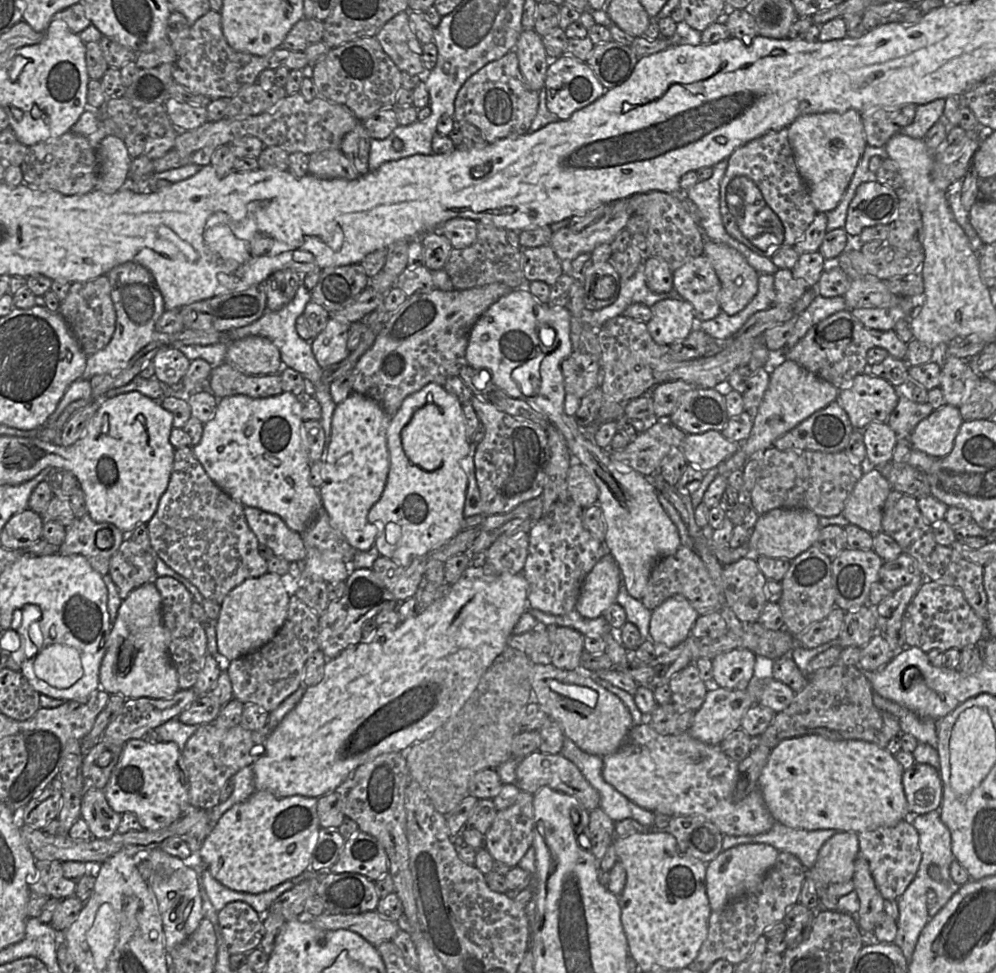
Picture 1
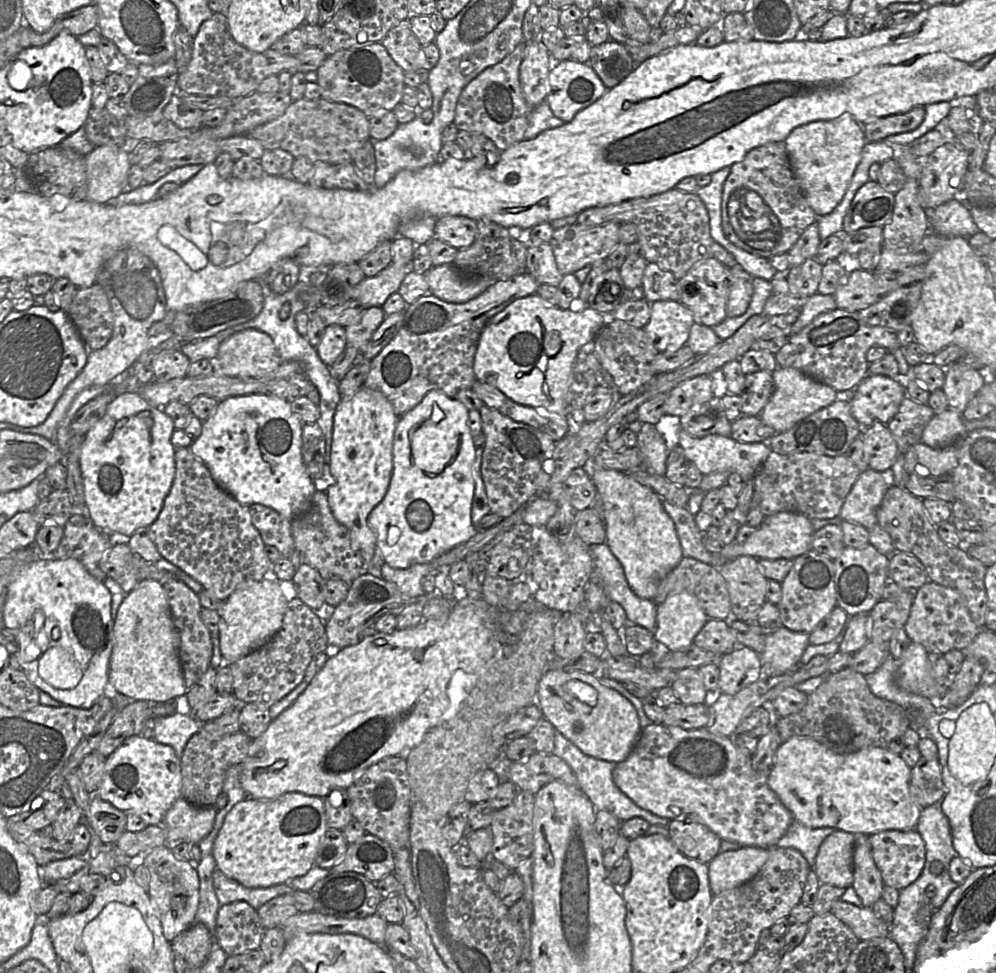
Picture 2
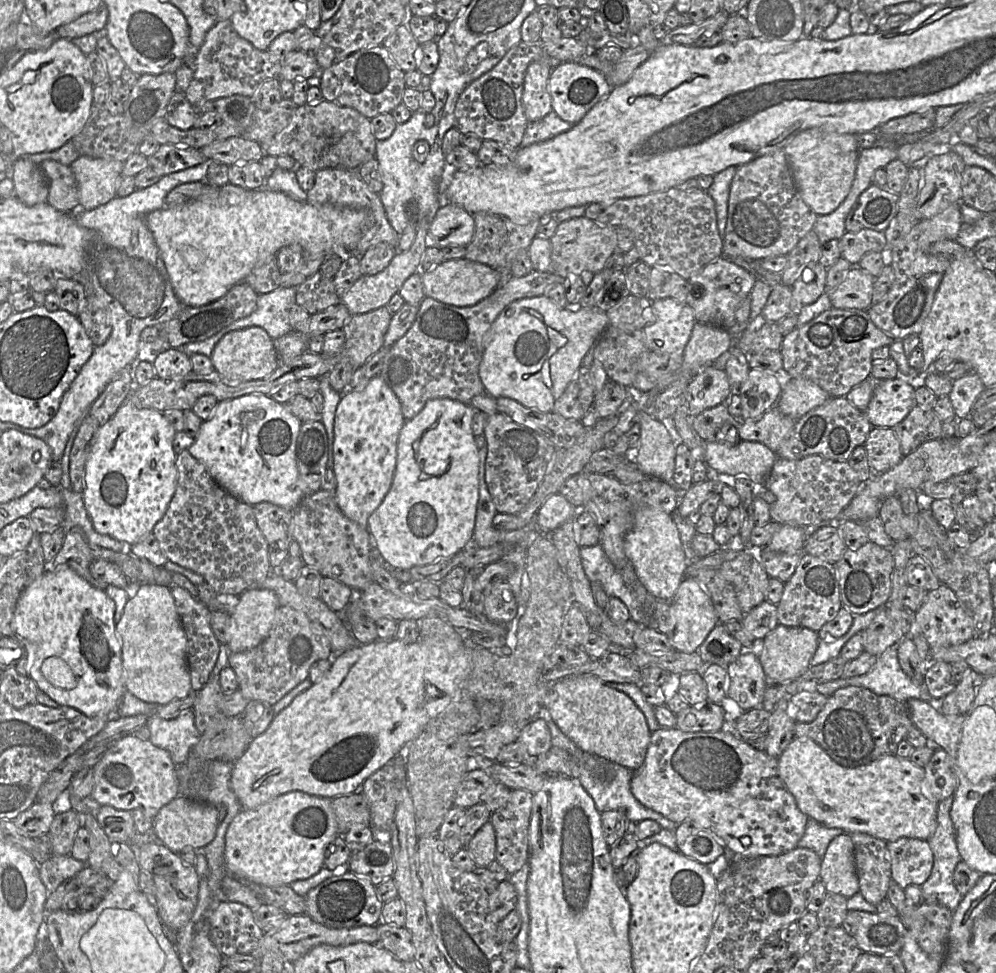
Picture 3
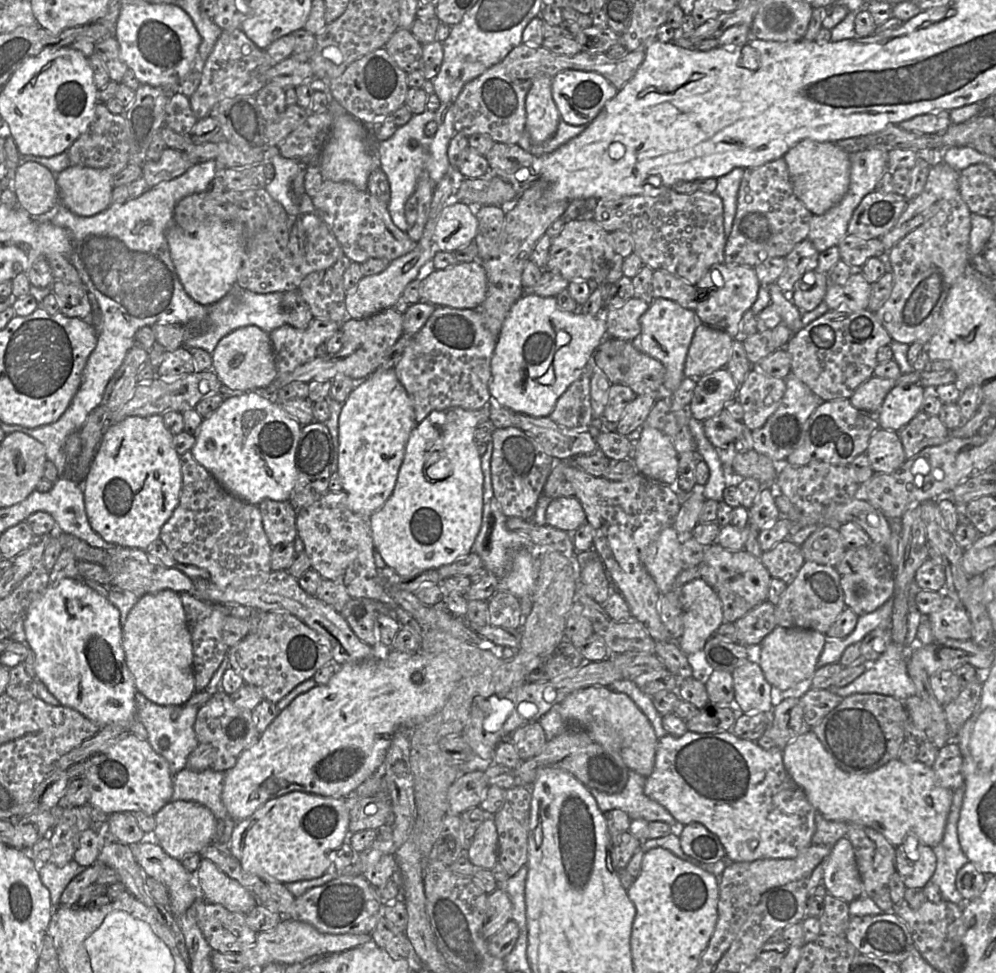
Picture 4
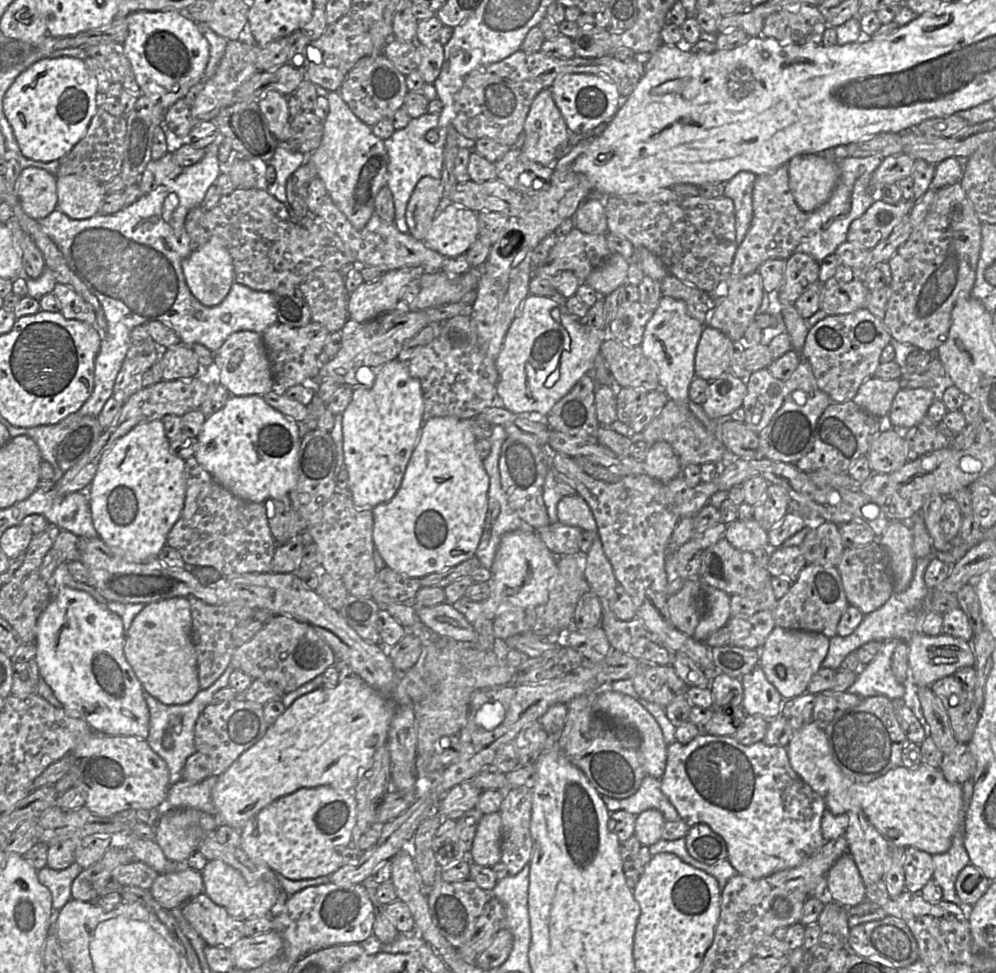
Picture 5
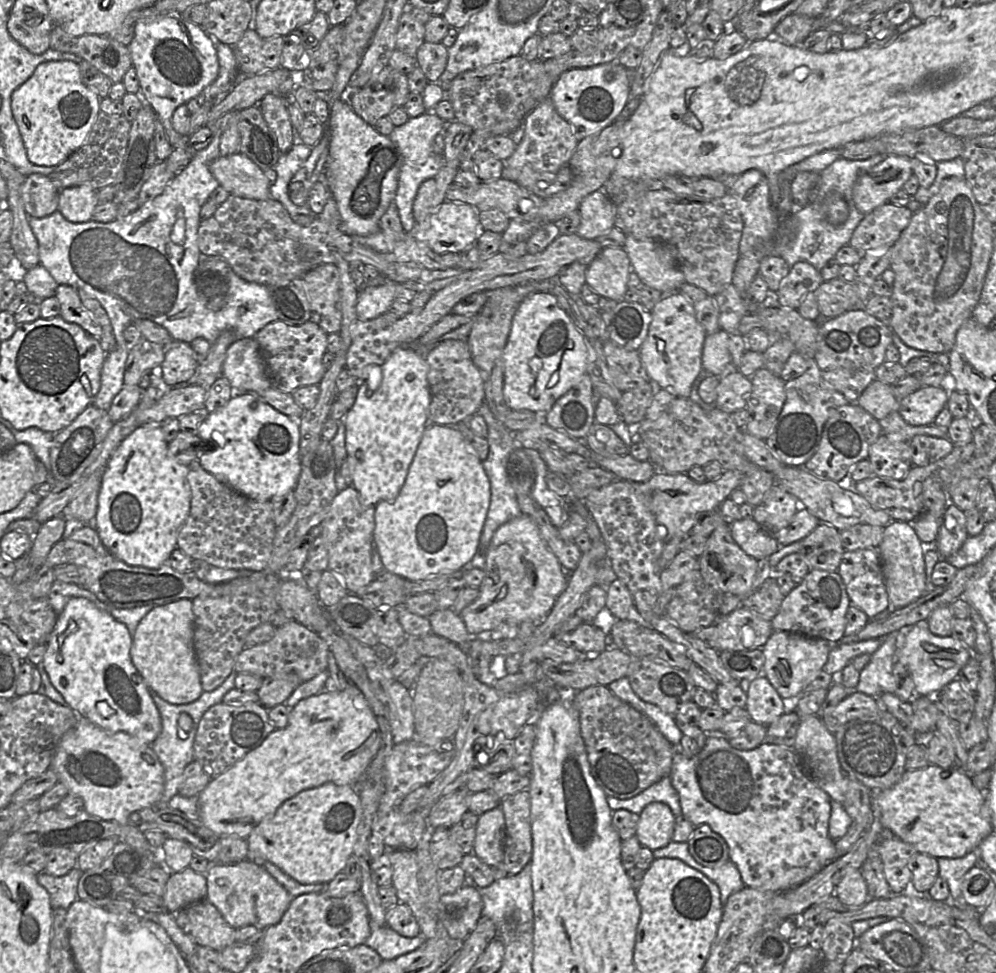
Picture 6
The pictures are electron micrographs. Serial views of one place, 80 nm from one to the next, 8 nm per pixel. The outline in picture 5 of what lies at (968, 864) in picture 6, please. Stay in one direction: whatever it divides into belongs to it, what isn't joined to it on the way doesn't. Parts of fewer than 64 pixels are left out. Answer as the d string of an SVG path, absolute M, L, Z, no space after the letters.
M963 826L956 831L952 844L945 853L932 855L935 865L933 880L942 888L943 900L961 905L955 882L960 871L970 863L970 858L963 843Z

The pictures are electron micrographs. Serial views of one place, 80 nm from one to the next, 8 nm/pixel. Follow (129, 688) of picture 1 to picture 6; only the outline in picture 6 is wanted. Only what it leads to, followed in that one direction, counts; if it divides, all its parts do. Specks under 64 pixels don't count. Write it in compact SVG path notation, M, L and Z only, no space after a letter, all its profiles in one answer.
M183 598L155 606L133 634L132 662L149 689L170 704L189 704L203 693L194 649L192 600Z

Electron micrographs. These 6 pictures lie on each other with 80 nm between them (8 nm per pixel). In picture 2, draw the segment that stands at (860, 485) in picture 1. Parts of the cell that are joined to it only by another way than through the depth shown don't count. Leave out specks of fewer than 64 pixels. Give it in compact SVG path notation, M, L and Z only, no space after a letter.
M871 468L860 474L846 498L839 517L871 529L877 522L877 510L891 486L889 477Z

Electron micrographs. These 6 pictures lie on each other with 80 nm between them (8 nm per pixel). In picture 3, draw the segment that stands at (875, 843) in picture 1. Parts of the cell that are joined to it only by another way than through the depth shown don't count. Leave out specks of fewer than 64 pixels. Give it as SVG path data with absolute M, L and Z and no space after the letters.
M901 837L896 841L887 842L887 850L891 858L891 878L902 889L910 885L921 886L930 876L933 867L933 853L928 841Z

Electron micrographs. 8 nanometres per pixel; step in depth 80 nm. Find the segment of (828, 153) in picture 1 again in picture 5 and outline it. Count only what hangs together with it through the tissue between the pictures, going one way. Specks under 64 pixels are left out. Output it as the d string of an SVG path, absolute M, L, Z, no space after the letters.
M801 154L787 164L789 187L807 214L826 203L839 180L837 161L822 154Z

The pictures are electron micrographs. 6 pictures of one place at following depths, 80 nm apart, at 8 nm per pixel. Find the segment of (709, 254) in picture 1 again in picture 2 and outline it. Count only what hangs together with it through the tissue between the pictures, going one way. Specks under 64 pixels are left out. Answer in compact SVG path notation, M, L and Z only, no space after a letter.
M739 264L729 268L730 290L726 306L726 314L729 318L743 315L751 302L753 295L753 277Z

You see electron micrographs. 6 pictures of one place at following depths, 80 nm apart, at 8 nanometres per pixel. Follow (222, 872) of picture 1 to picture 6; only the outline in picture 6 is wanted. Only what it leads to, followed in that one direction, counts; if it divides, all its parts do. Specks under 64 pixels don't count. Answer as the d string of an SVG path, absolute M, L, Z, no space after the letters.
M328 782L306 789L283 802L277 810L265 817L247 837L250 856L261 857L301 884L328 884L342 872L348 858L353 854L357 840L357 828L362 816L362 807L353 785L338 786Z

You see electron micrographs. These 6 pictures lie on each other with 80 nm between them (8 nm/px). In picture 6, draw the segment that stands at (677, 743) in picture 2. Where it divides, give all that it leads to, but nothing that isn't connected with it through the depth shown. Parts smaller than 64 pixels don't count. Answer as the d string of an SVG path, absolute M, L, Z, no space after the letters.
M710 734L703 749L693 757L686 757L677 748L669 778L678 792L682 815L695 827L707 824L714 832L723 837L729 847L729 859L736 864L745 886L761 891L786 891L800 886L838 858L835 841L829 836L831 799L825 791L806 777L796 753L791 748L763 742L752 750L738 750L730 745L728 737Z

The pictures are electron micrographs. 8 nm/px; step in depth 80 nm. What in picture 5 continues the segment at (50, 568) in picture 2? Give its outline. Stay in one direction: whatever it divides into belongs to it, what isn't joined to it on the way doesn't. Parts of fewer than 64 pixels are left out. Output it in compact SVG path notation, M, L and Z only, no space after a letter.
M63 587L38 619L35 660L40 676L51 687L69 716L86 721L94 732L147 740L149 709L143 687L125 657L125 640L123 621L118 614L97 602L86 591Z

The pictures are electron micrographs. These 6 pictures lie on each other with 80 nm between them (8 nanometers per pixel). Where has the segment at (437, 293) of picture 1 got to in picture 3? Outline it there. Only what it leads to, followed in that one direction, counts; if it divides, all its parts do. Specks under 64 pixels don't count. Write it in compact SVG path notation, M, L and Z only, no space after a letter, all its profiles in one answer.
M532 271L523 277L511 276L489 296L476 305L467 307L451 306L426 296L419 304L411 328L391 346L379 374L398 397L405 421L417 416L430 399L449 398L469 405L474 396L484 394L485 387L479 376L479 366L486 348L486 335L493 322L512 302L543 296L549 285L560 281L562 279L553 272Z

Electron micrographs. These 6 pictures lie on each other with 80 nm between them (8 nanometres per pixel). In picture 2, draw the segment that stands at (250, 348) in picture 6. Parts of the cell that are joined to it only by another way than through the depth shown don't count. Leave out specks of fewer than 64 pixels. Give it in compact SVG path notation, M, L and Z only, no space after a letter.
M247 329L235 333L224 340L214 360L214 372L220 372L230 377L264 377L274 372L283 362L275 348L272 339L265 333Z

